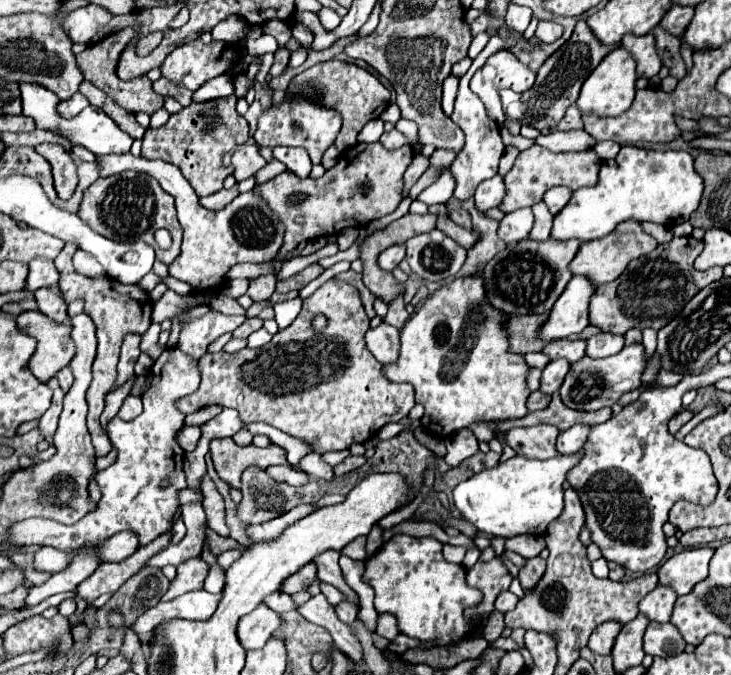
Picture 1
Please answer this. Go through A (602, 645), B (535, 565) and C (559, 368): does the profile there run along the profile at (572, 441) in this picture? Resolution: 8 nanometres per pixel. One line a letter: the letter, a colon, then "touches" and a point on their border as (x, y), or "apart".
A: apart
B: apart
C: apart

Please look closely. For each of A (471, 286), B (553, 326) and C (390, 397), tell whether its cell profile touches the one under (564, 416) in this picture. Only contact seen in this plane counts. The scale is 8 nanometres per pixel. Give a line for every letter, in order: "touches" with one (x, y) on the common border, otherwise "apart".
A: touches (512, 418)
B: apart
C: apart

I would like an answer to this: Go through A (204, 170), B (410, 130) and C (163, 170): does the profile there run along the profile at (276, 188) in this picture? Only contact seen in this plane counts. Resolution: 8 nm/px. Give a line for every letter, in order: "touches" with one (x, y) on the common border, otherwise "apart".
A: apart
B: touches (410, 146)
C: touches (277, 217)

